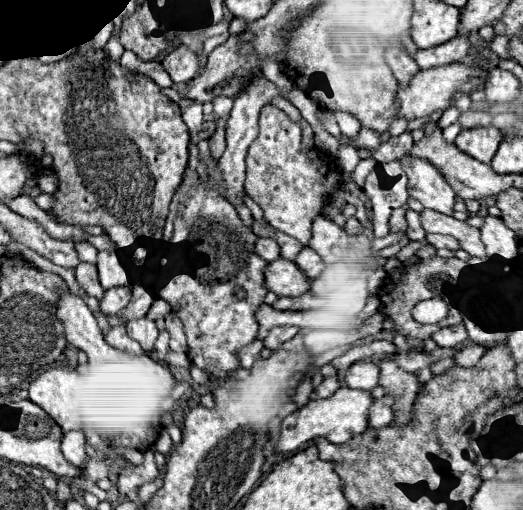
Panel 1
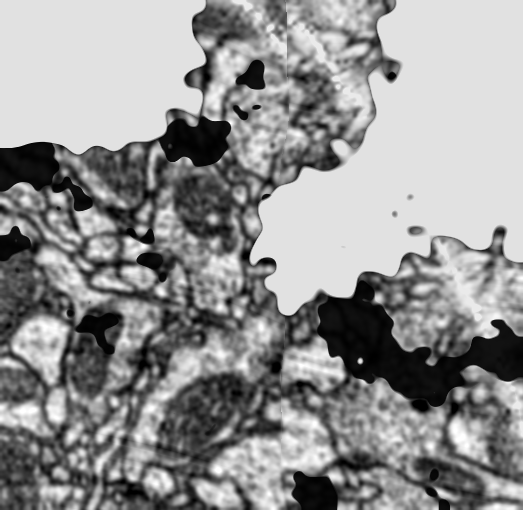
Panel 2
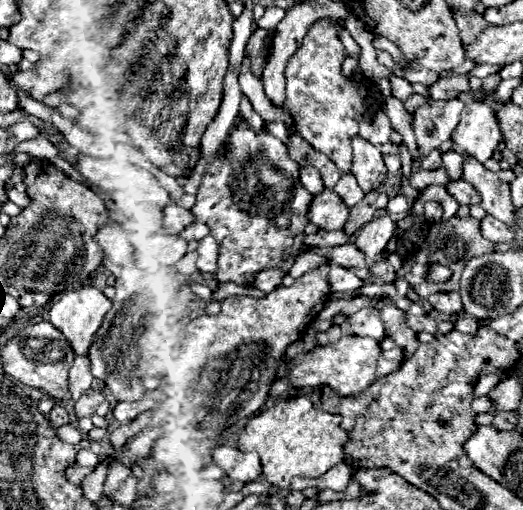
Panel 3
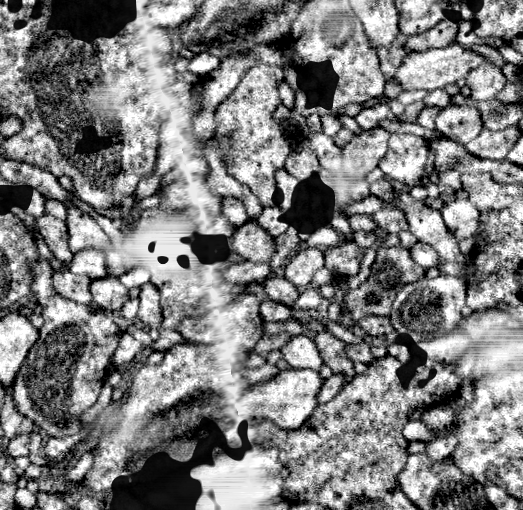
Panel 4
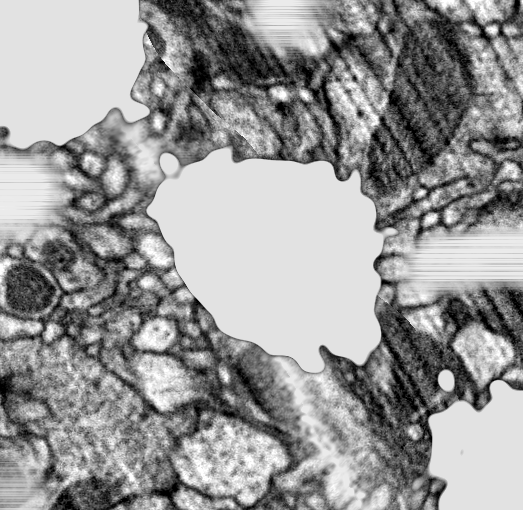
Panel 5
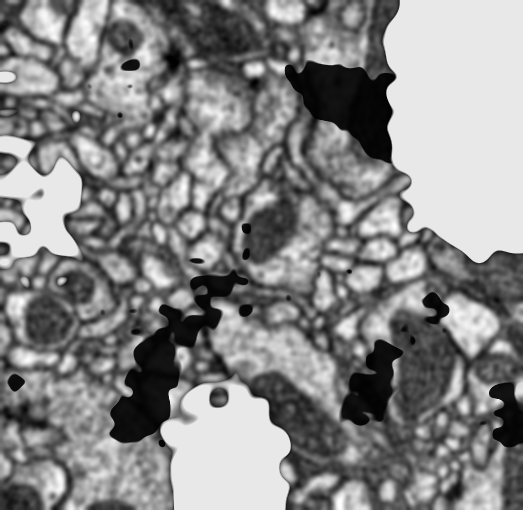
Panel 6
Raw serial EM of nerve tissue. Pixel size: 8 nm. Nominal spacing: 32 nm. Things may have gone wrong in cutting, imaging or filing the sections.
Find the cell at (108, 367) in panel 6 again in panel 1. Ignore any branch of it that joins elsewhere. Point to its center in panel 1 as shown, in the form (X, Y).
(413, 361)

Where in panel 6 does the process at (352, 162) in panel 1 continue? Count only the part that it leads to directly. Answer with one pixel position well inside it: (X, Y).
(133, 140)

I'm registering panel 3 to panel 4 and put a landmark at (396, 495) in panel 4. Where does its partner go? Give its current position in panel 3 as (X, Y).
(467, 462)

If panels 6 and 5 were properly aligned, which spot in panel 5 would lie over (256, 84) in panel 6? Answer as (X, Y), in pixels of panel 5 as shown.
(282, 109)

